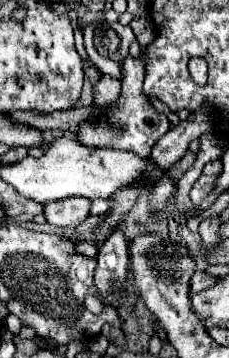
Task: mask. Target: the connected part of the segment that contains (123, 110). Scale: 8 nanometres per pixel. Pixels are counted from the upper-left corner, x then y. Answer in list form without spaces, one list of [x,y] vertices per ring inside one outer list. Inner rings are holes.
[[[145,48],[141,50],[139,58],[129,56],[123,62],[123,92],[121,92],[121,102],[117,108],[105,108],[107,116],[103,120],[93,122],[93,124],[83,124],[79,132],[79,142],[93,146],[93,148],[117,148],[117,150],[129,150],[135,152],[137,156],[149,156],[153,144],[169,132],[169,120],[167,116],[159,114],[155,108],[151,108],[147,96],[143,94],[143,76],[145,76]]]

